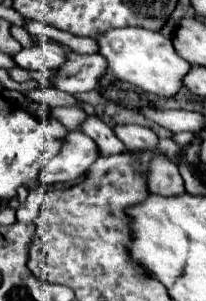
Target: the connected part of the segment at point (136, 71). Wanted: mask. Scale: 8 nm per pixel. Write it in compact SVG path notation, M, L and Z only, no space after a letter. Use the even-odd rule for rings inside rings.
M120 28L108 30L106 34L98 34L96 38L102 54L108 62L108 70L120 82L128 82L134 88L140 88L146 94L156 96L174 96L182 88L182 78L190 70L190 64L180 58L172 46L170 38L164 38L160 32L146 28Z

